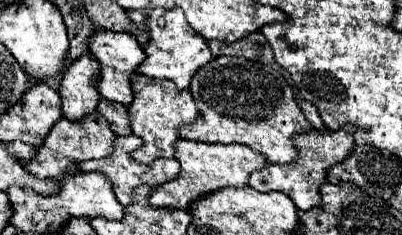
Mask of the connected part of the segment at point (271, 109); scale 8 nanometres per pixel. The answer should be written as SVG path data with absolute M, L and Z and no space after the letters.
M222 55L222 59L216 57L206 67L196 71L190 83L190 93L196 101L200 117L196 123L180 127L182 139L222 145L240 143L264 153L270 163L286 165L298 157L294 135L314 131L306 115L302 115L302 109L298 109L288 81L264 63L230 55Z

